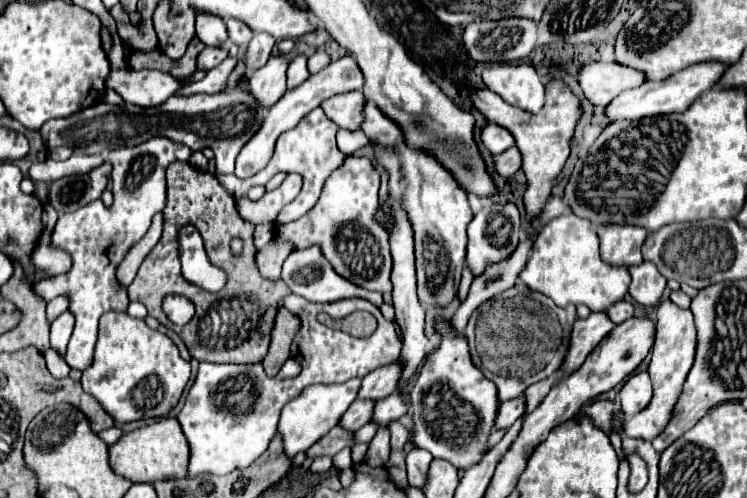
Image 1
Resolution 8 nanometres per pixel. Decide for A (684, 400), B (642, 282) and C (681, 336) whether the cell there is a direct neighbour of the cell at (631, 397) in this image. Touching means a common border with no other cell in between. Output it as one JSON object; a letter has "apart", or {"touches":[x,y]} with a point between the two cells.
{"A":"apart","B":"apart","C":{"touches":[650,396]}}

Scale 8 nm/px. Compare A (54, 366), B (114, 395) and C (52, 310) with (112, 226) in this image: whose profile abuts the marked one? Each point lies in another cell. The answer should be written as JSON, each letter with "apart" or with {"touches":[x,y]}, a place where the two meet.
{"A":{"touches":[66,362]},"B":{"touches":[97,333]},"C":{"touches":[60,296]}}

